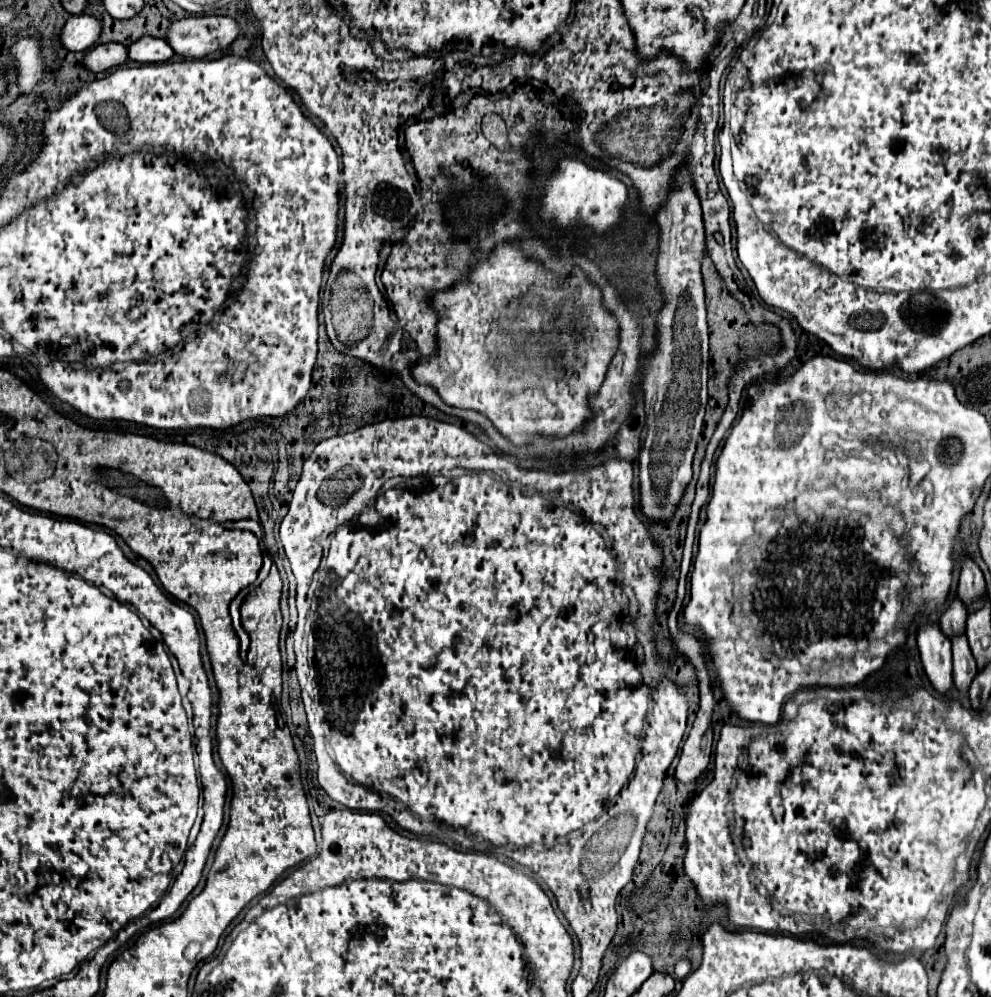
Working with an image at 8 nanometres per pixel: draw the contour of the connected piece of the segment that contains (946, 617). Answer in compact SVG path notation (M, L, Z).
M954 599L950 603L950 607L940 617L942 633L948 639L954 639L956 635L962 635L966 631L966 617L968 617L968 613L964 613L964 605L960 605L960 601Z

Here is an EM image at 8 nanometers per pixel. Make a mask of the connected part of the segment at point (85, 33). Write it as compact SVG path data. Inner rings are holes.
M72 15L60 31L60 43L68 51L86 51L100 37L100 23L90 15Z

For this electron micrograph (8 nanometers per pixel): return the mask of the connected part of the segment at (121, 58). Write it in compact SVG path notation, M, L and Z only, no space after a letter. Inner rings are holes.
M104 43L96 45L84 55L84 67L92 73L106 71L116 65L124 65L128 61L128 49L120 43Z

